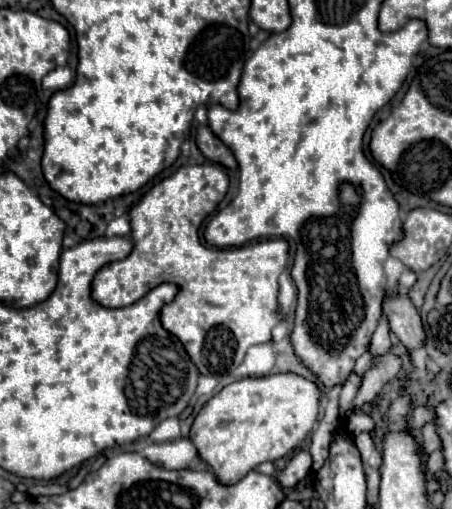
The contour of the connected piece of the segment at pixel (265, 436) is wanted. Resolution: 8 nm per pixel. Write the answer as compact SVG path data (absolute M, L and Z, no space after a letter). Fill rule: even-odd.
M291 374L233 382L199 410L189 440L195 444L199 458L211 466L219 484L237 484L261 462L283 458L305 440L317 420L319 396L317 384Z

